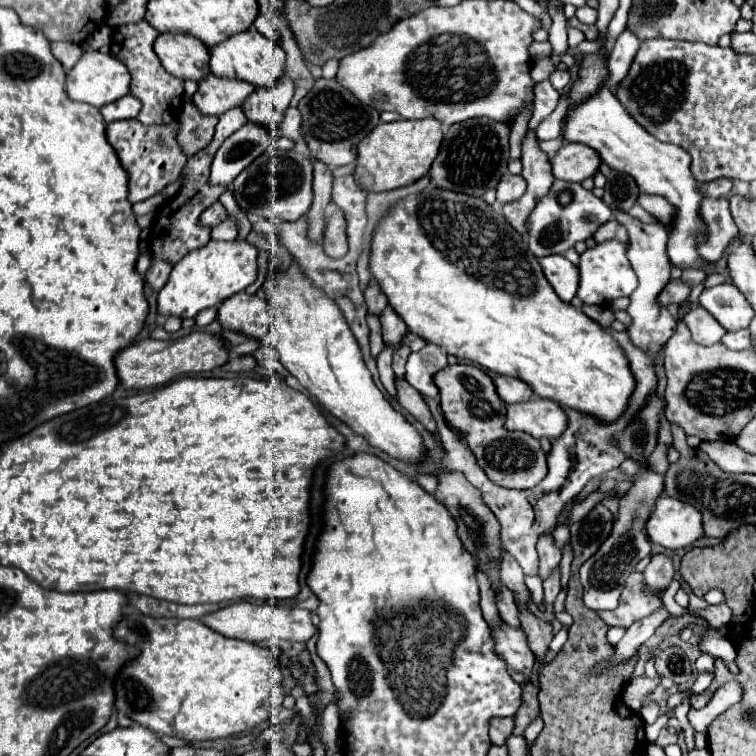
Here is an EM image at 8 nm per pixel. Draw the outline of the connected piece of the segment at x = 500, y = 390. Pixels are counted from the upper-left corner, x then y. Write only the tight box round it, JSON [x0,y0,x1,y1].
[493,375,533,403]

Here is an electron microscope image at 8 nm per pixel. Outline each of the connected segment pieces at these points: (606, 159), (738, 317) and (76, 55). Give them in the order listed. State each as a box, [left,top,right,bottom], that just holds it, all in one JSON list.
[[561,83,713,271],[699,283,753,331],[55,43,83,71]]

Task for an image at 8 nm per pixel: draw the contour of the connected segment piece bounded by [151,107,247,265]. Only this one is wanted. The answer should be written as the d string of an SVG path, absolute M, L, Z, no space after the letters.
M233 107L231 111L223 113L219 117L219 123L215 127L215 137L213 141L201 149L199 153L195 153L189 163L187 163L187 171L183 171L183 177L185 177L185 185L181 187L181 191L169 199L167 205L163 205L163 209L157 213L157 219L155 219L155 225L153 225L153 237L151 237L151 253L153 253L153 259L167 259L171 261L173 265L183 259L189 251L197 249L197 247L203 247L209 239L211 239L211 227L203 227L199 225L199 215L219 199L221 191L225 191L225 187L209 187L209 169L211 169L211 161L215 157L215 151L221 147L221 143L233 135L237 129L241 129L243 125L247 123L247 117L243 113L241 107Z

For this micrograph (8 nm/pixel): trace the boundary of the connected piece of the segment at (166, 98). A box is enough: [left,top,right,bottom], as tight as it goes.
[111,19,183,123]

